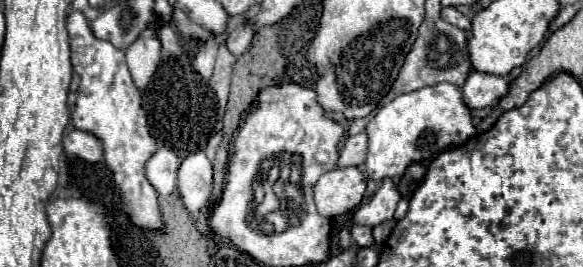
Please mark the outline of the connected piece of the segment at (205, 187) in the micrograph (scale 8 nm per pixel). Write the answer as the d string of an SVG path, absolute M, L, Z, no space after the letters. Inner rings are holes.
M205 152L189 154L179 168L179 192L185 208L197 214L209 204L213 188L213 168Z

